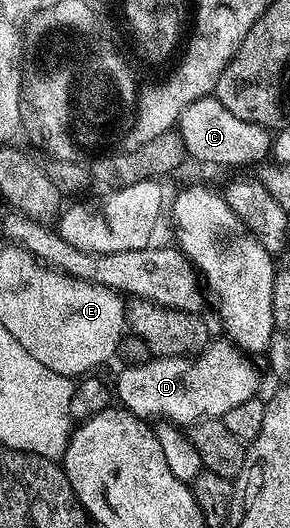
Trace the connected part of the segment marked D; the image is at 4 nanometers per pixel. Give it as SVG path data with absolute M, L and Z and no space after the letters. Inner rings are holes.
M214 341L207 346L192 361L188 357L183 358L159 358L154 357L152 362L139 364L138 366L125 366L122 374L115 382L115 398L124 409L129 410L136 418L154 420L161 418L166 423L178 428L189 428L198 422L204 422L206 418L224 419L231 408L243 404L243 400L251 400L258 393L257 374L245 363L246 355L231 345L228 341Z

